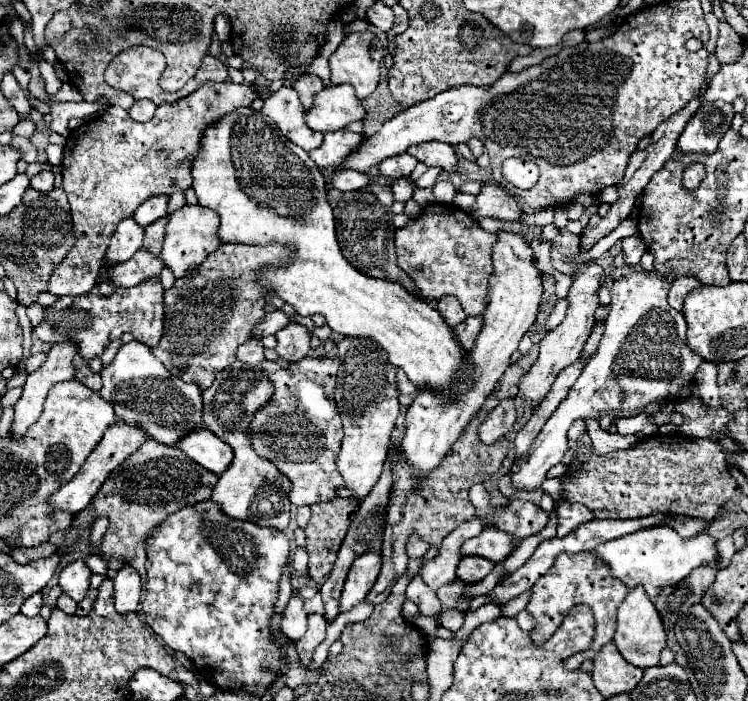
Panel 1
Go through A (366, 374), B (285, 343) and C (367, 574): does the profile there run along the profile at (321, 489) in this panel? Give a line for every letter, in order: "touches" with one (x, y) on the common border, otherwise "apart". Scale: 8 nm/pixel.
A: touches (340, 420)
B: touches (298, 359)
C: apart

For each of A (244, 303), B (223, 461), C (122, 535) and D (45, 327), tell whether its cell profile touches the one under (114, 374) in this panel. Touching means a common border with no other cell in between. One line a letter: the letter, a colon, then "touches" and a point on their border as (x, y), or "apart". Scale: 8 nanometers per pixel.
A: touches (173, 372)
B: touches (189, 434)
C: touches (161, 442)
D: touches (142, 342)

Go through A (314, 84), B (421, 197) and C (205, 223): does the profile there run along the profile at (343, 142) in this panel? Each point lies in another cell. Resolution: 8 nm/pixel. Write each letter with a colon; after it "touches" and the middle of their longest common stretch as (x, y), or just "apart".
A: apart
B: apart
C: apart

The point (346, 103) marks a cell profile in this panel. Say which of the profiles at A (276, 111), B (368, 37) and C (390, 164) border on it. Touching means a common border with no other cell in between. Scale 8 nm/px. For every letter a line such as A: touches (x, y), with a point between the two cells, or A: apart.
A: touches (308, 125)
B: touches (353, 89)
C: apart

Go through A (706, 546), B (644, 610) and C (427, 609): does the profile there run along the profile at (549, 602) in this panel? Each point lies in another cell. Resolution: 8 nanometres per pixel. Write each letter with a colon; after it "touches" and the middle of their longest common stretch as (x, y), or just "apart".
A: touches (610, 570)
B: touches (616, 615)
C: apart

